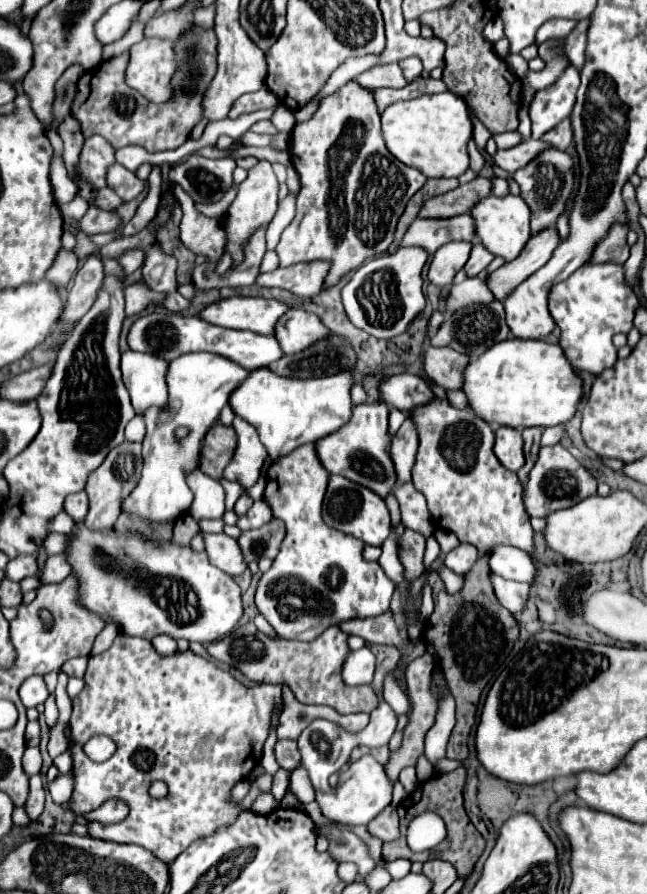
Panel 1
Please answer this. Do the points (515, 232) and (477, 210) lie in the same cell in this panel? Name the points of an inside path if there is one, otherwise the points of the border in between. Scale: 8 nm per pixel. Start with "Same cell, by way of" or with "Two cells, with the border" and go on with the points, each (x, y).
Same cell, by way of (509, 232), (493, 216)

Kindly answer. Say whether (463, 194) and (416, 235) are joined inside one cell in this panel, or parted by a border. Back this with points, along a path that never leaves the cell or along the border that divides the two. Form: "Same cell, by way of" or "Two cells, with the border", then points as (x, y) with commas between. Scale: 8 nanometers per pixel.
Two cells, with the border (418, 218), (441, 219), (455, 217), (456, 215), (463, 215), (464, 213), (469, 213)

